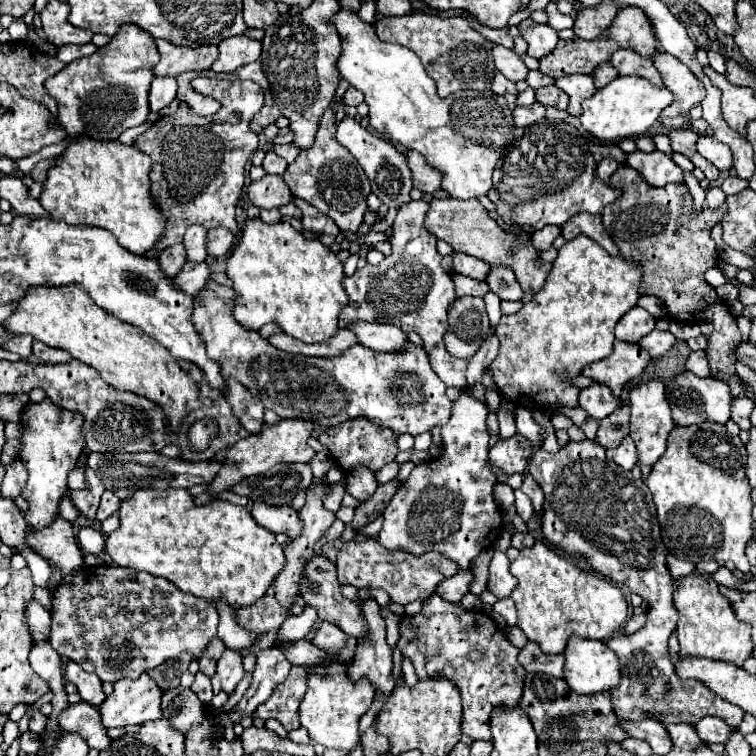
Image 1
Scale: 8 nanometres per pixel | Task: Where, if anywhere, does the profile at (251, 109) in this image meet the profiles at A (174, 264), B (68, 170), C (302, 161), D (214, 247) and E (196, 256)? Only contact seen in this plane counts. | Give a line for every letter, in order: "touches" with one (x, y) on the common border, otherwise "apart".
A: touches (168, 246)
B: touches (149, 195)
C: apart
D: touches (224, 228)
E: touches (191, 226)

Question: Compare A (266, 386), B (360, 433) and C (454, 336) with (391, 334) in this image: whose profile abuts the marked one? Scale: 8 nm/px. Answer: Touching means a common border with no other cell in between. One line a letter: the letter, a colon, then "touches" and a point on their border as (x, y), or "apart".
A: touches (381, 351)
B: apart
C: apart

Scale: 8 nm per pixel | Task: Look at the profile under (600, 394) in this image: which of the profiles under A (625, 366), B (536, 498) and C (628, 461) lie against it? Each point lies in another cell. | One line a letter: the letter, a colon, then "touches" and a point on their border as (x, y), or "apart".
A: touches (607, 387)
B: apart
C: apart

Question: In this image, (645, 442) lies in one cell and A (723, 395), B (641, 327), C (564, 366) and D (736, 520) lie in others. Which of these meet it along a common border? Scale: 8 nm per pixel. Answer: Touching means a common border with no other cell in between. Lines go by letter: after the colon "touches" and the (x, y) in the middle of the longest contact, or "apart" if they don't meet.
A: touches (669, 406)
B: apart
C: apart
D: touches (665, 445)

